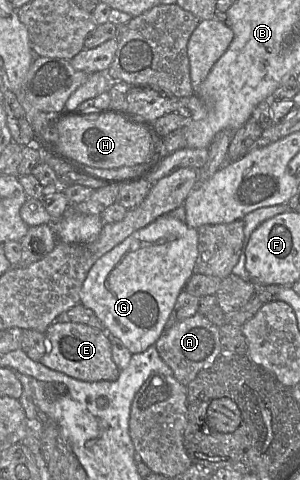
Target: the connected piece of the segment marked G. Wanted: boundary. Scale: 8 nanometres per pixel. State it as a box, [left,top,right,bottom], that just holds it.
[80,215,198,354]

